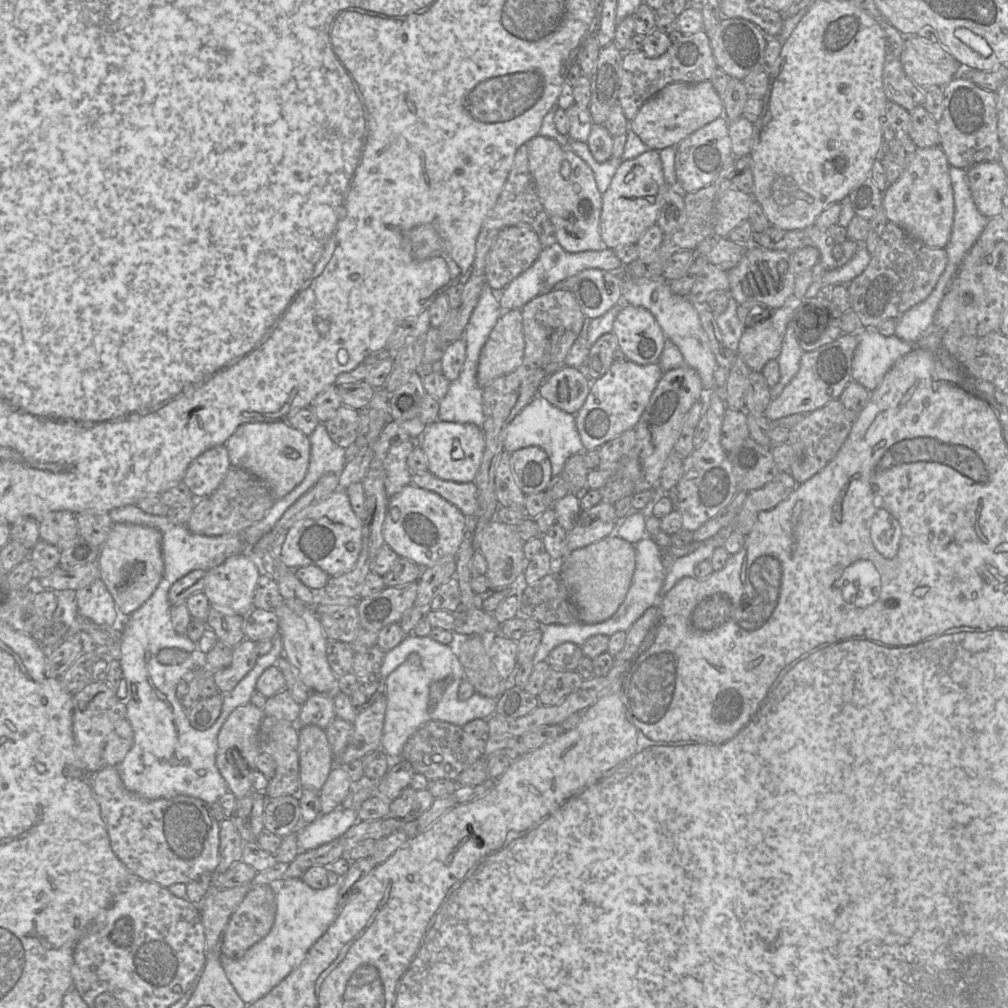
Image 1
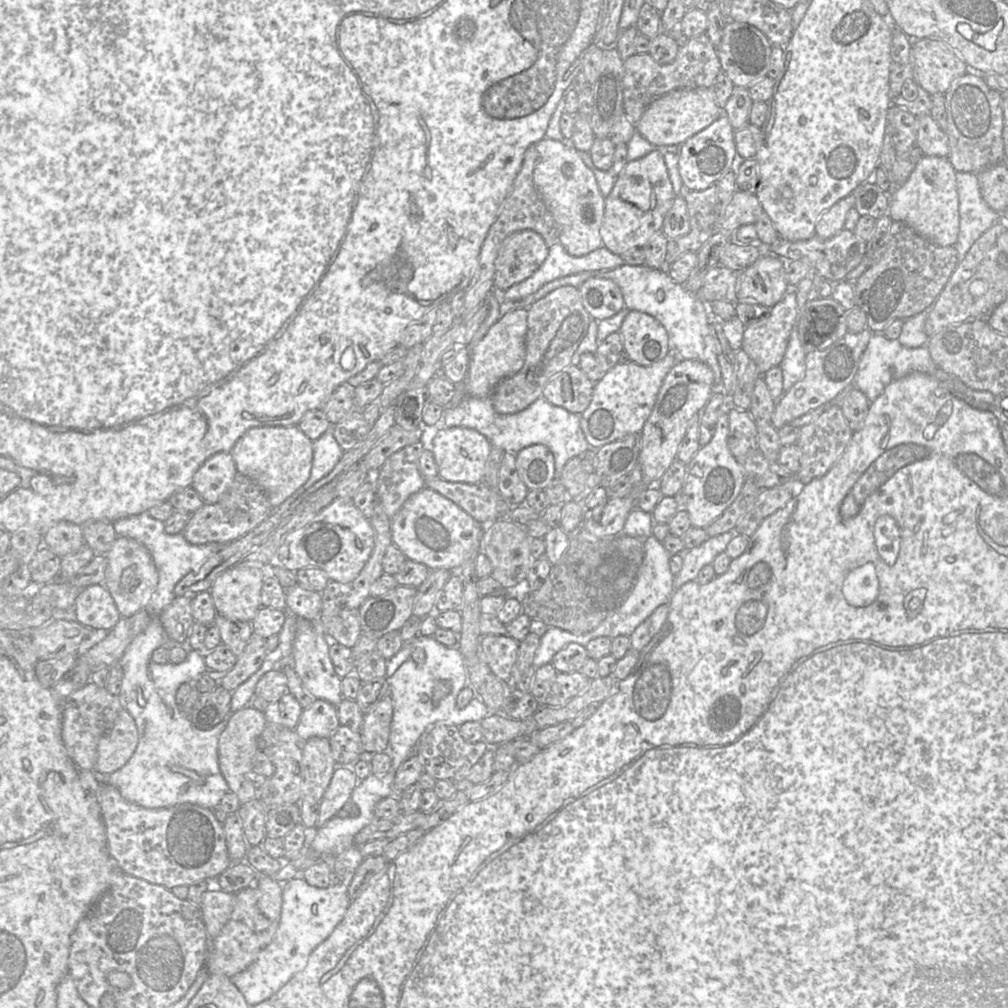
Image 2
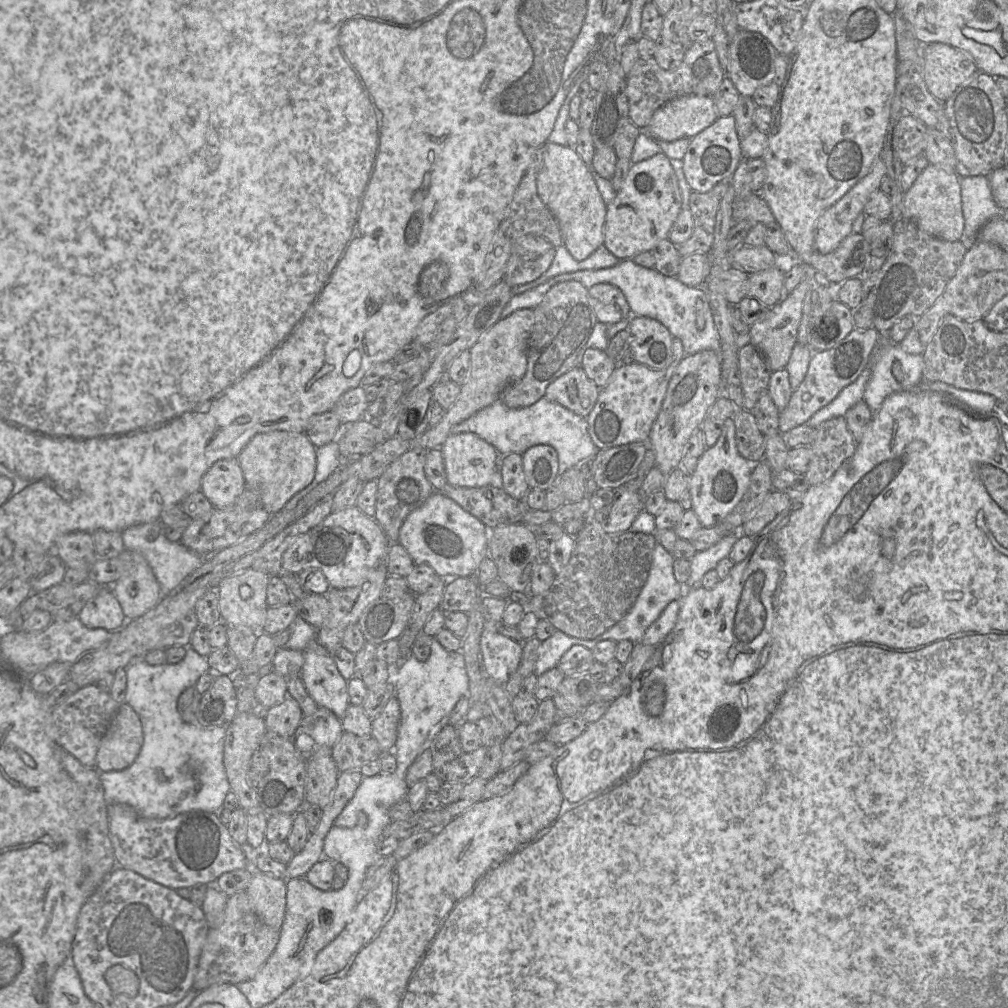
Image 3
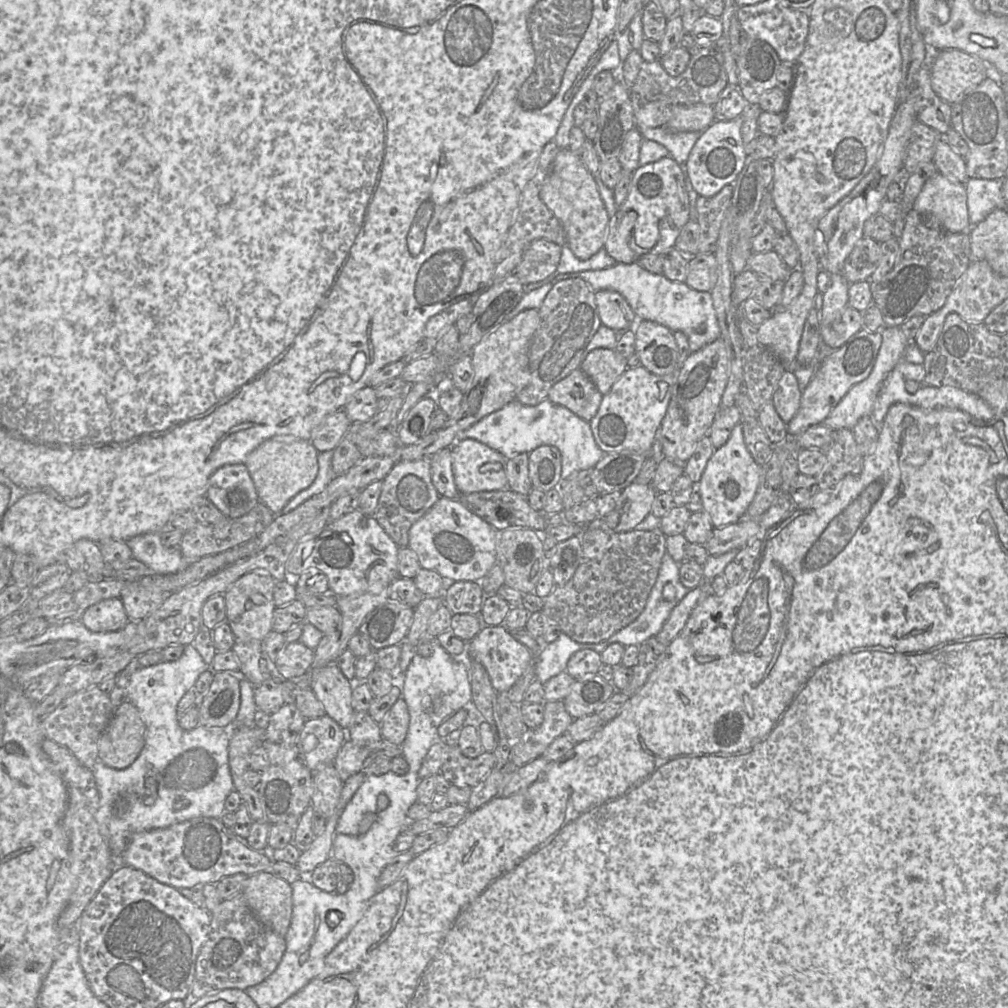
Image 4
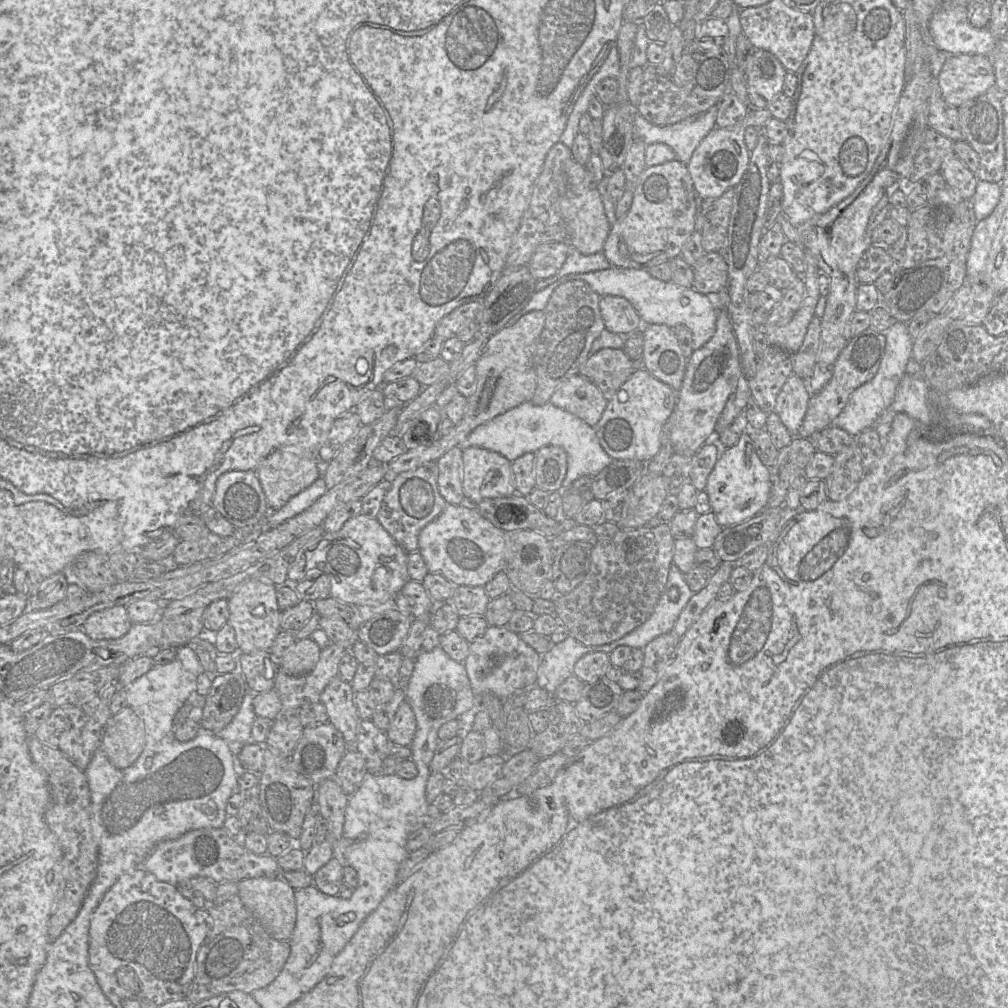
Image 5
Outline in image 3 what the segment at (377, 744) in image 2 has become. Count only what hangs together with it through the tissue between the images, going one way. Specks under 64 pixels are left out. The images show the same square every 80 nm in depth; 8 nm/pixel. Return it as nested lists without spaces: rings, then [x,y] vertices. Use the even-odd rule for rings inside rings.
[[[396,697],[390,698],[383,711],[372,720],[371,736],[383,752],[393,751],[401,720],[401,708]]]

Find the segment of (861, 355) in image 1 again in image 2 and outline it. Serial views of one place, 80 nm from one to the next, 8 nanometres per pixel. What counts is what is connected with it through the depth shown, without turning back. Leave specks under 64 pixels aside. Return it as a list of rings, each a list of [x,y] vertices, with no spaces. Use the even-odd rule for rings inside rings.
[[[874,332],[861,357],[853,383],[865,394],[870,402],[873,402],[893,380],[903,378],[912,372],[928,374],[939,381],[951,379],[951,376],[934,363],[927,344],[918,348],[909,348],[903,346],[898,339],[888,339],[882,333]]]

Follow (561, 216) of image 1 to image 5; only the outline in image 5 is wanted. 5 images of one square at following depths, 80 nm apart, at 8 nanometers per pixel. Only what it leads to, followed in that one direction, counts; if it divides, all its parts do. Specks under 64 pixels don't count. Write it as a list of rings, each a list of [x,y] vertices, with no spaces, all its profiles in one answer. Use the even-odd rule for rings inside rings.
[[[574,159],[566,163],[568,191],[558,200],[558,209],[569,228],[569,243],[584,255],[601,252],[610,233],[609,223],[597,183],[584,165]]]

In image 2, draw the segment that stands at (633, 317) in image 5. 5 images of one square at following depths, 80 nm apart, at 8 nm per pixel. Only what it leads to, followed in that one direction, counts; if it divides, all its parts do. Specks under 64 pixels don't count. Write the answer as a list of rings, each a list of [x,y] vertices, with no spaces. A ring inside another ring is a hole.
[[[591,277],[578,289],[584,308],[594,320],[610,318],[626,307],[619,286],[610,279]]]

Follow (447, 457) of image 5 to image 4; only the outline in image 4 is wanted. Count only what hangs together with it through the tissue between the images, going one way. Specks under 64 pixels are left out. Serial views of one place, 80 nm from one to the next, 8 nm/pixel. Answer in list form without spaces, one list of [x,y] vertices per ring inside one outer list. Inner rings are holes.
[[[444,448],[430,457],[432,482],[440,496],[459,499],[452,470],[451,448]]]

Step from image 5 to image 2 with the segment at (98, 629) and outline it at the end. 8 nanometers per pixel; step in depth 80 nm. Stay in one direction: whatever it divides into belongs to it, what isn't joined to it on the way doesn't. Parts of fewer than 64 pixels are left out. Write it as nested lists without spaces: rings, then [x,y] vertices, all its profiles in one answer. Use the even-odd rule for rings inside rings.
[[[103,584],[82,589],[75,601],[75,611],[79,623],[94,629],[110,631],[121,619],[112,595]]]

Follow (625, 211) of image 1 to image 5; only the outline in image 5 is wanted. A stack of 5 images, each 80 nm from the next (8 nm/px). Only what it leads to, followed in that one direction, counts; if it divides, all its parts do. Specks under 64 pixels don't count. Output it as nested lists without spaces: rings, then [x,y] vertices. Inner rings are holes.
[[[679,160],[647,167],[640,175],[633,191],[633,201],[628,213],[611,224],[603,252],[611,266],[647,269],[650,266],[680,256],[681,249],[695,229],[697,193],[687,165]]]

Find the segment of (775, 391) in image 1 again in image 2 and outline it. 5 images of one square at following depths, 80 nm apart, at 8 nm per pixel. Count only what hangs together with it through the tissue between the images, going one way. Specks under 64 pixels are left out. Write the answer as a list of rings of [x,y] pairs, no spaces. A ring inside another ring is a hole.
[[[793,326],[784,357],[779,364],[783,375],[784,392],[803,378],[806,369],[806,353],[798,336],[798,328]]]

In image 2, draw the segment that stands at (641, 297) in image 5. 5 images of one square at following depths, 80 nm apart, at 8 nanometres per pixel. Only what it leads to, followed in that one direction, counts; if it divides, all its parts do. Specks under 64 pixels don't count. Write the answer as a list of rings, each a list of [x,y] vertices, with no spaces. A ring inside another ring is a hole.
[[[623,264],[611,270],[584,271],[555,279],[542,286],[535,293],[519,301],[503,301],[500,304],[500,318],[515,309],[528,309],[533,303],[551,291],[562,286],[579,288],[591,277],[610,279],[616,283],[623,295],[626,308],[645,312],[656,318],[668,333],[670,348],[676,351],[678,359],[695,359],[707,364],[714,373],[716,389],[723,389],[723,380],[718,364],[715,341],[708,324],[707,305],[695,293],[687,291],[666,272],[646,265]]]

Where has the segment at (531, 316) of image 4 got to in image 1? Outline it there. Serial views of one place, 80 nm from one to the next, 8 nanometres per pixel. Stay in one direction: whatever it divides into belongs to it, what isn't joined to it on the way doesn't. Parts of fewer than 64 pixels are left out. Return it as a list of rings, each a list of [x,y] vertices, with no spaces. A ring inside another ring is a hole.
[[[519,309],[504,310],[480,353],[477,383],[480,388],[495,378],[517,369],[524,357],[522,313]]]

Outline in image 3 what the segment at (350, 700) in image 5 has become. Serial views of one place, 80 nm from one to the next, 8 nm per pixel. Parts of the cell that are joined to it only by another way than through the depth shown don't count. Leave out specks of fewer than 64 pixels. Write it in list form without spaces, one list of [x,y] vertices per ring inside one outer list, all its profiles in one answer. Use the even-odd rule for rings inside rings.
[[[316,640],[304,652],[300,678],[319,707],[333,712],[339,719],[350,705],[348,680],[338,671],[331,654]]]

